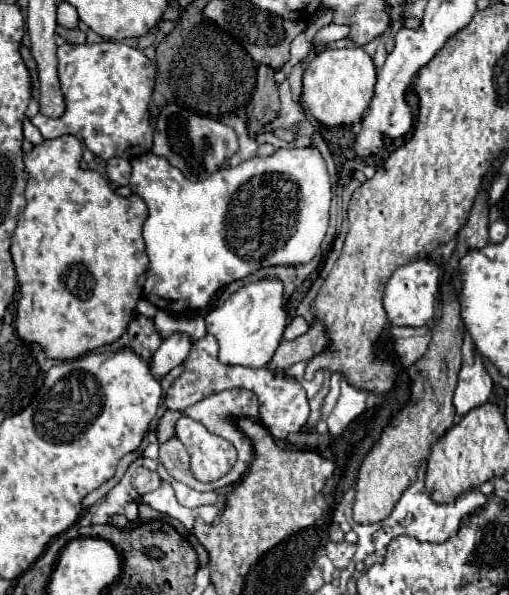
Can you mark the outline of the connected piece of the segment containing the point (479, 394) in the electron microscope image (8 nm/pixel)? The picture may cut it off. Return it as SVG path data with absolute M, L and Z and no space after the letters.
M473 351L473 353L475 353L473 365L461 367L459 385L457 385L455 397L453 397L453 405L459 415L465 415L473 407L483 405L493 391L493 381L483 365L481 355L477 351Z

